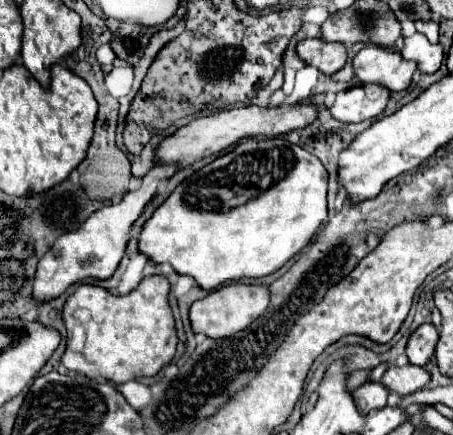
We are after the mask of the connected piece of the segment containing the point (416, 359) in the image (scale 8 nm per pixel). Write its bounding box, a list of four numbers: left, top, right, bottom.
[407,324,437,366]

